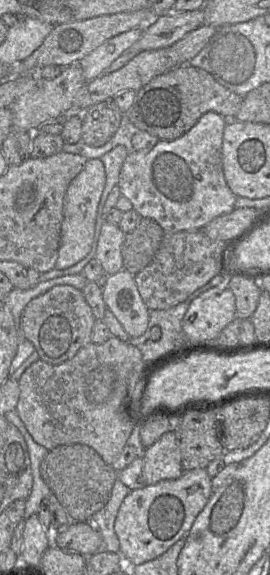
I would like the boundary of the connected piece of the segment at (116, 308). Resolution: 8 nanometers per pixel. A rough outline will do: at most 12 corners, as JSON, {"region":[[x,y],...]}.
{"region":[[106,276],[106,308],[132,338],[143,335],[149,310],[134,276]]}

